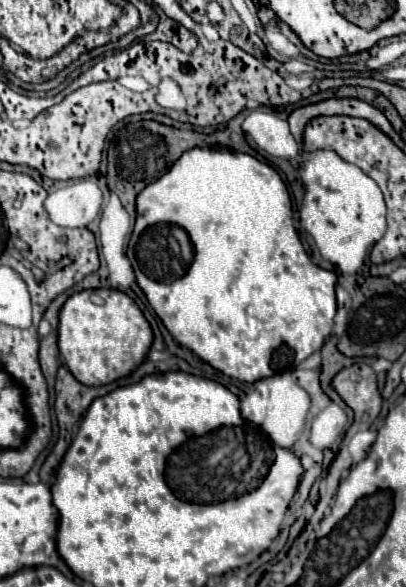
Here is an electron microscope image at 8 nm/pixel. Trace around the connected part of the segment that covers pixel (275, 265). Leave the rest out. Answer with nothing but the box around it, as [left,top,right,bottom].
[127,148,337,382]

